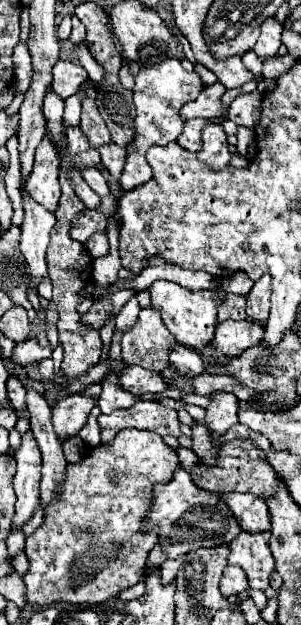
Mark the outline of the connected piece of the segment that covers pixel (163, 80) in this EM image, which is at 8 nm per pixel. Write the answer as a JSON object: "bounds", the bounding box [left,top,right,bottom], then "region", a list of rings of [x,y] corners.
{"bounds":[119,57,203,193],"region":[[[177,57],[165,59],[163,63],[157,63],[153,67],[141,67],[135,75],[135,87],[133,87],[133,105],[135,105],[135,137],[133,143],[127,147],[127,161],[119,179],[121,193],[133,191],[133,187],[143,185],[151,179],[153,171],[149,163],[145,161],[145,153],[151,145],[167,145],[171,141],[177,141],[177,137],[183,131],[185,121],[181,119],[179,111],[185,103],[197,99],[197,95],[203,89],[203,81],[195,71],[185,71],[181,67],[181,61]]]}

